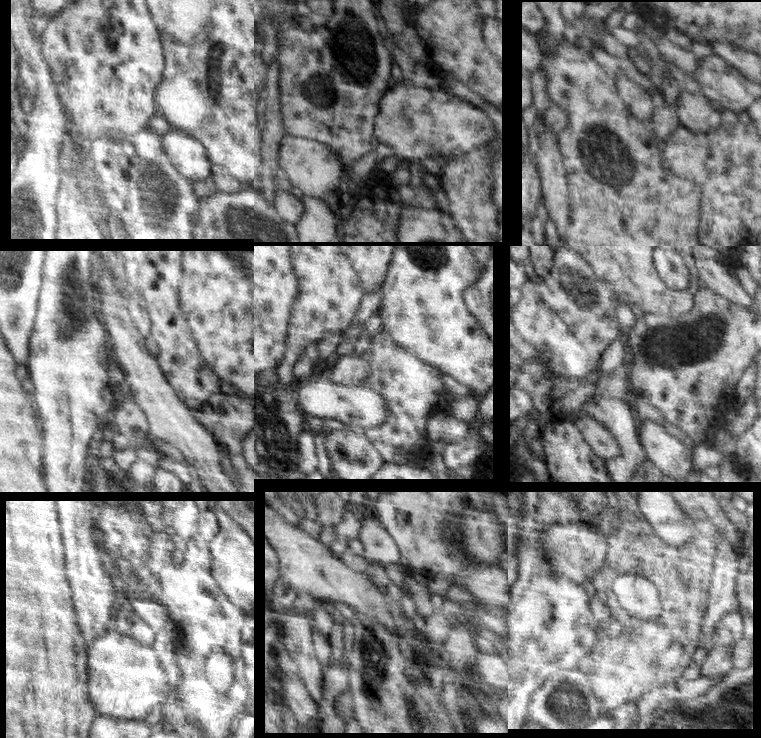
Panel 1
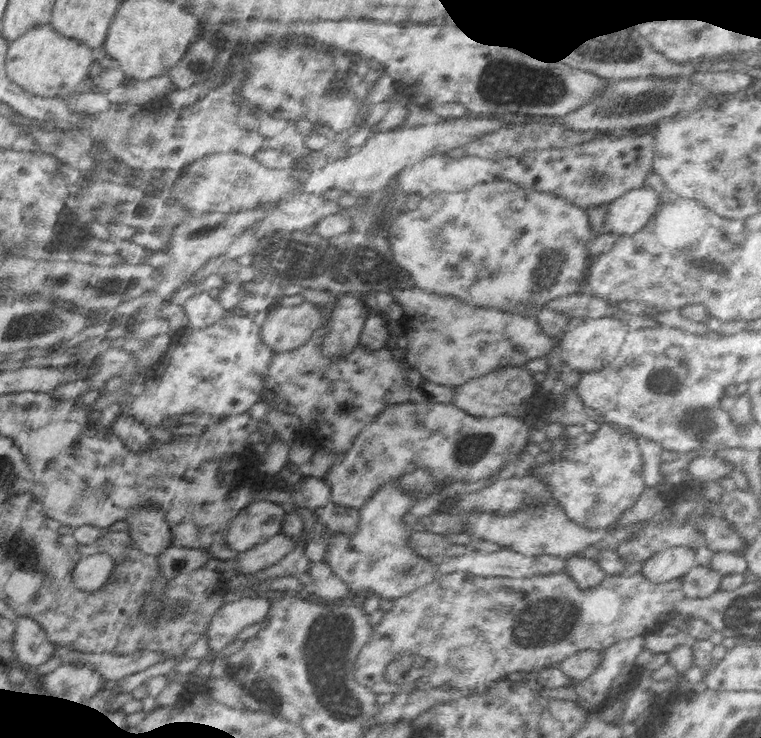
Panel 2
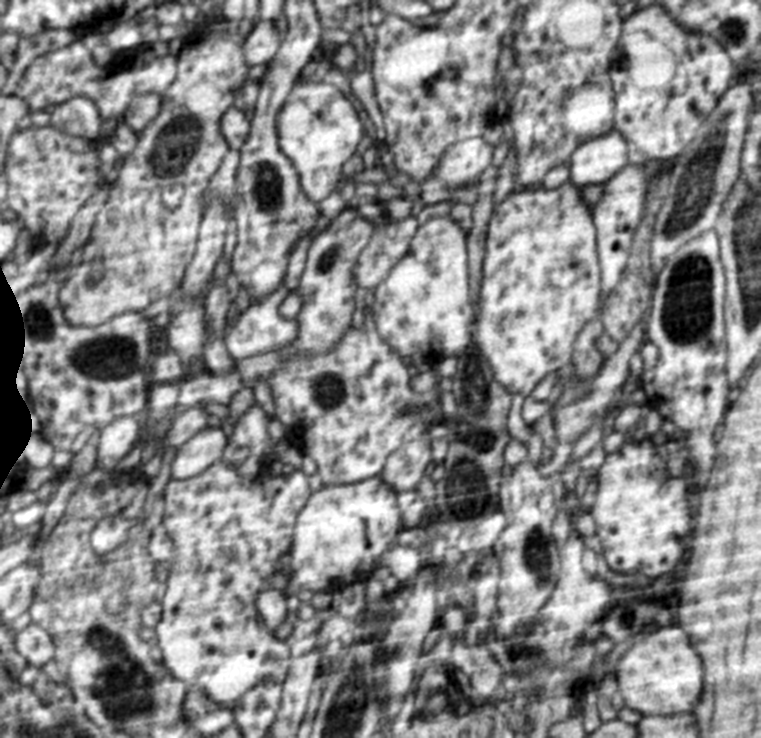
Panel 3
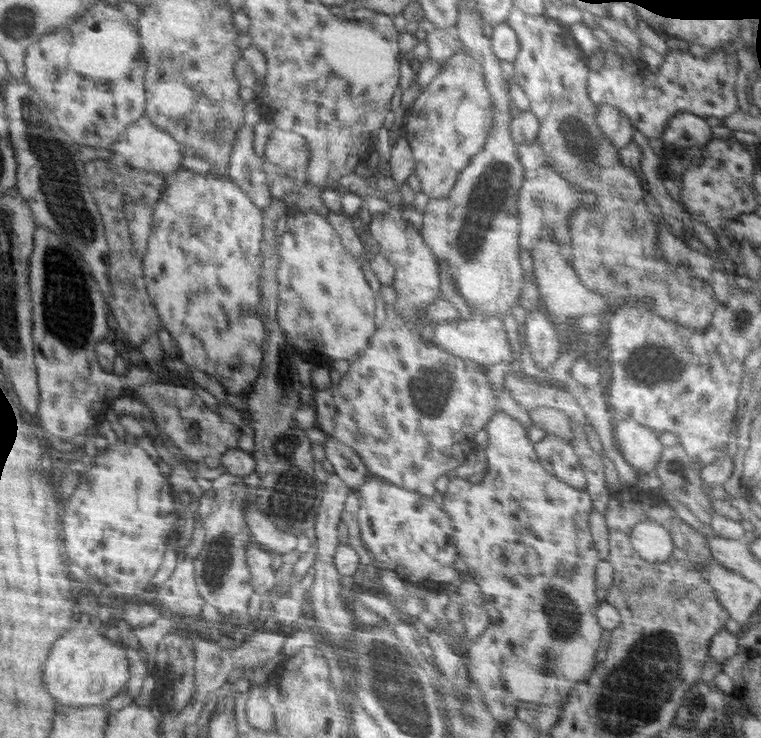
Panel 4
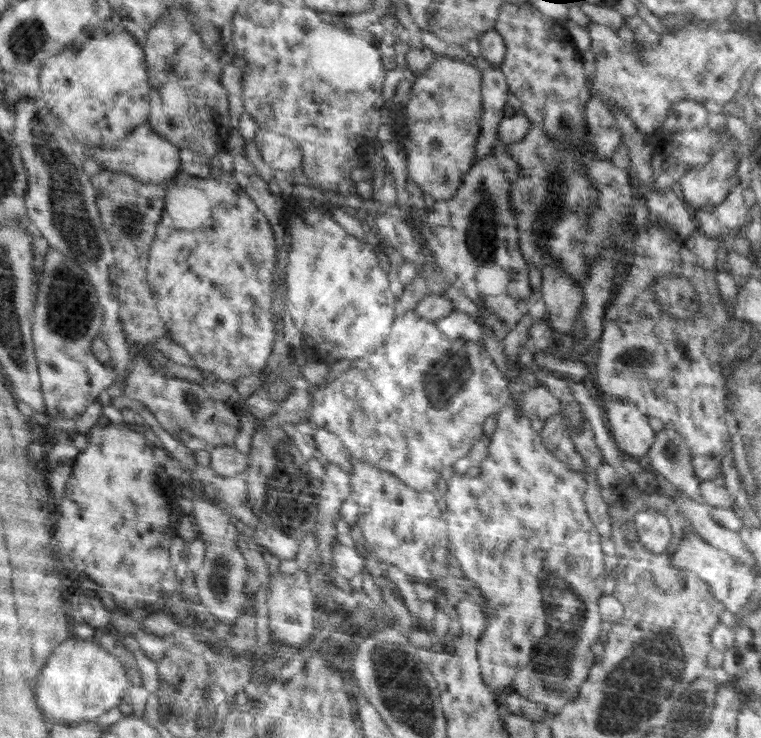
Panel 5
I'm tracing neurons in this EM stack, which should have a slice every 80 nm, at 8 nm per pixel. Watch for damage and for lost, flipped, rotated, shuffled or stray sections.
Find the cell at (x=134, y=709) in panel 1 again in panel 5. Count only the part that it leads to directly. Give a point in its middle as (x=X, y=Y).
(x=83, y=682)

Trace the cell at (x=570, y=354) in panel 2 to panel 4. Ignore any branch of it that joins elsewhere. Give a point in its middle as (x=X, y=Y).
(x=287, y=149)

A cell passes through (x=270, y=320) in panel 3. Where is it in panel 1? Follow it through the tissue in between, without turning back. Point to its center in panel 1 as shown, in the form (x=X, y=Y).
(x=570, y=316)

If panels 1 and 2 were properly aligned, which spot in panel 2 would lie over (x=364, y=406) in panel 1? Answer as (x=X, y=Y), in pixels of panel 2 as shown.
(x=332, y=356)

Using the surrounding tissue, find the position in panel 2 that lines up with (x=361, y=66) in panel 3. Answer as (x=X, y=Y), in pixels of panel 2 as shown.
(x=671, y=457)

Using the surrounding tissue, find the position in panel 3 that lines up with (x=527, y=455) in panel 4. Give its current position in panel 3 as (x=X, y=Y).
(x=230, y=445)

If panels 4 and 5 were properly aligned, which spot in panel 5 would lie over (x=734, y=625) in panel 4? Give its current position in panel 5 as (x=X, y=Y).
(x=735, y=620)

